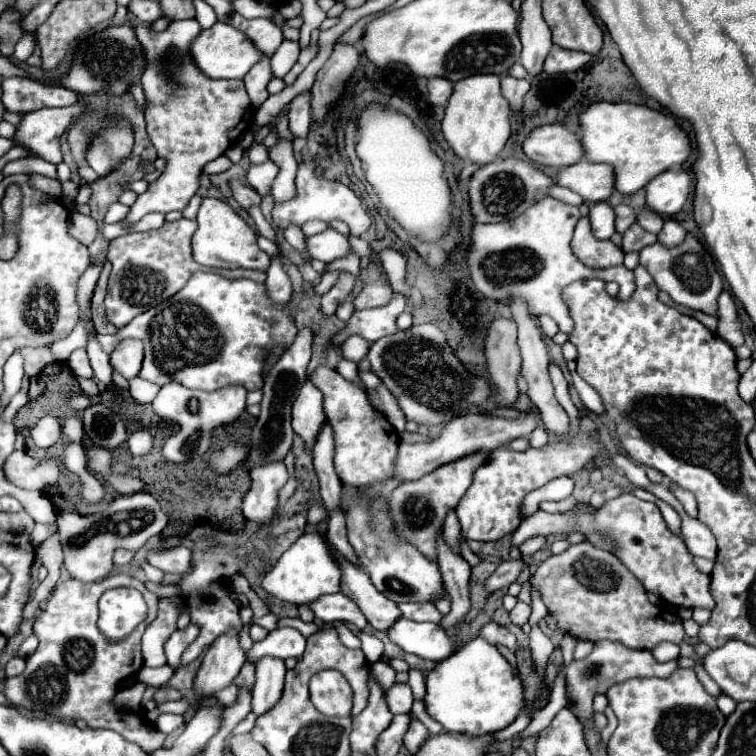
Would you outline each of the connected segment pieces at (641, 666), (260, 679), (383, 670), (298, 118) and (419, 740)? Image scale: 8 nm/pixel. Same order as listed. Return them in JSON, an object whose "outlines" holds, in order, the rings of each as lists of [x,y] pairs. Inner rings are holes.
{"outlines":[[[[598,641],[594,645],[594,651],[586,659],[572,661],[566,667],[566,683],[568,683],[568,693],[574,699],[574,711],[584,719],[592,715],[594,695],[606,693],[612,685],[628,681],[632,677],[670,677],[676,671],[676,667],[678,667],[678,661],[658,663],[650,651],[634,651],[620,643]]],[[[264,657],[256,665],[256,685],[252,691],[252,713],[260,717],[276,705],[284,689],[284,661],[276,657]]],[[[376,661],[376,663],[372,665],[372,671],[374,671],[374,675],[376,675],[376,679],[380,681],[382,687],[388,689],[395,683],[396,672],[389,663]]],[[[310,91],[300,93],[298,97],[292,99],[290,109],[288,109],[288,119],[290,119],[290,131],[296,137],[306,137],[310,131]]],[[[418,719],[412,721],[412,729],[410,729],[408,735],[404,737],[404,745],[406,745],[406,749],[410,751],[410,755],[416,755],[418,749],[422,747],[422,743],[424,743],[428,737],[430,737],[430,731],[428,731]]]]}

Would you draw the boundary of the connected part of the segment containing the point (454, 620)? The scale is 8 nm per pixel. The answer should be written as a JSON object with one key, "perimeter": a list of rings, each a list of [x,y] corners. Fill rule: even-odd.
{"perimeter":[[[438,537],[438,565],[442,573],[442,581],[446,585],[446,593],[452,601],[452,611],[442,619],[442,627],[448,631],[450,627],[464,621],[464,617],[470,611],[470,565],[444,543],[442,537]]]}

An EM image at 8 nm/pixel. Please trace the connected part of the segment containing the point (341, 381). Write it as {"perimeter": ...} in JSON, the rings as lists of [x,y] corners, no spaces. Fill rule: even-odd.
{"perimeter":[[[326,365],[316,367],[308,375],[308,379],[324,395],[324,411],[334,427],[334,439],[336,439],[334,469],[340,481],[358,489],[372,481],[382,481],[390,477],[398,453],[398,433],[388,423],[388,419],[372,407],[368,393]]]}

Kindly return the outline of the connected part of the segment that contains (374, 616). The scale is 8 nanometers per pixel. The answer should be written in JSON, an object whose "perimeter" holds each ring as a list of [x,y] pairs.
{"perimeter":[[[330,545],[332,555],[336,559],[336,563],[342,569],[342,583],[340,583],[340,591],[352,599],[358,609],[362,611],[362,615],[366,617],[366,621],[380,631],[390,629],[396,623],[396,617],[400,617],[400,609],[394,601],[388,601],[370,581],[368,573],[364,573],[362,567],[350,563],[348,559],[344,559],[338,549],[334,545]]]}

